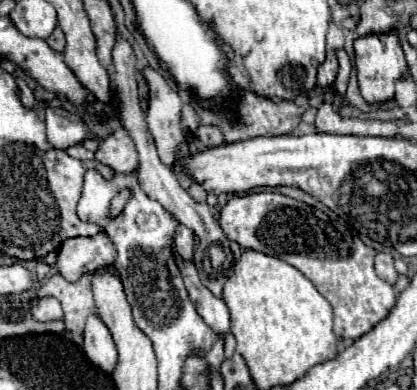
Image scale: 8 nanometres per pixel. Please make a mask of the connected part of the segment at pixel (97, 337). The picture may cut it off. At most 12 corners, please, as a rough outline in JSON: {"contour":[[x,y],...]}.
{"contour":[[92,315],[84,329],[84,353],[104,373],[118,353],[108,327]]}

